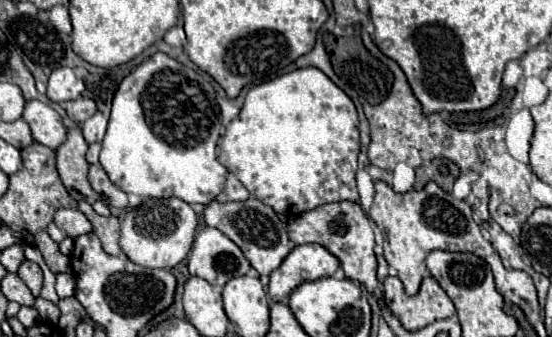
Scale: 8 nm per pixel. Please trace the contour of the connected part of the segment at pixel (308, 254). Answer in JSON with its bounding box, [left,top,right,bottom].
[269,245,339,299]

